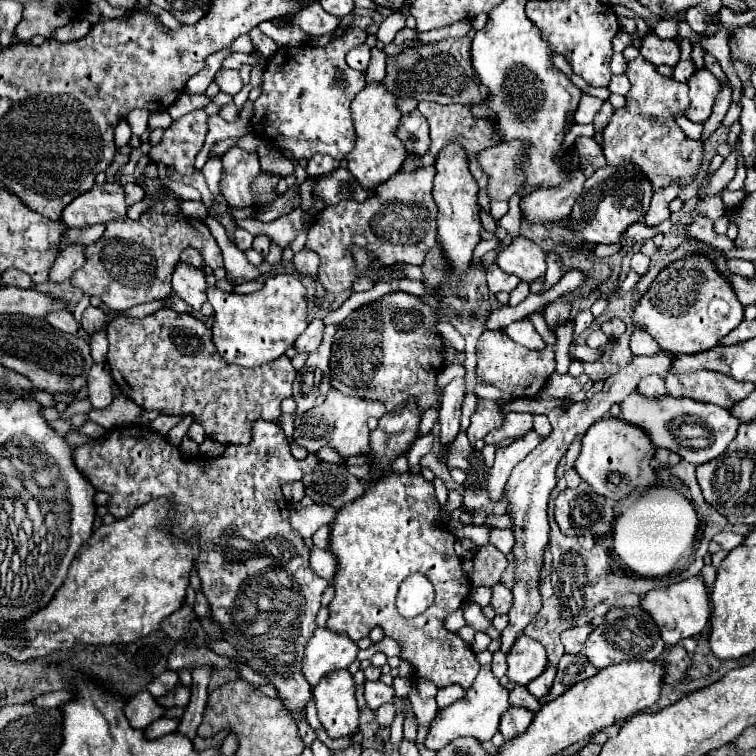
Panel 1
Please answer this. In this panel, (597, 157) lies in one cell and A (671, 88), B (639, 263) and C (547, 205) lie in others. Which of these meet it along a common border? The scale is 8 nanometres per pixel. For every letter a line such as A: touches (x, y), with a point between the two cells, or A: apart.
A: touches (604, 157)
B: apart
C: touches (582, 173)

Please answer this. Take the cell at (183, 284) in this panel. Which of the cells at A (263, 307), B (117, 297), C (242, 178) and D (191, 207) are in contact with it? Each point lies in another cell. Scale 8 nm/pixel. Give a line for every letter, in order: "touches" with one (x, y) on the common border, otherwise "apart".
A: touches (205, 294)
B: touches (171, 276)
C: apart
D: apart

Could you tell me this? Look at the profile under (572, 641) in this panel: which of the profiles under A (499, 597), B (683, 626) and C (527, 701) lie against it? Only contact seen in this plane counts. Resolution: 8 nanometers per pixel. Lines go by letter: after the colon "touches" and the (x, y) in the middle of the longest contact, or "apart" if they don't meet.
A: apart
B: apart
C: apart

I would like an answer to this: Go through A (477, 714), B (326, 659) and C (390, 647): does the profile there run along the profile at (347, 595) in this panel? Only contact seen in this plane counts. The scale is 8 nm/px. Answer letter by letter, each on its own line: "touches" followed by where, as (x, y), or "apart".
A: touches (474, 678)
B: touches (341, 633)
C: touches (397, 641)

